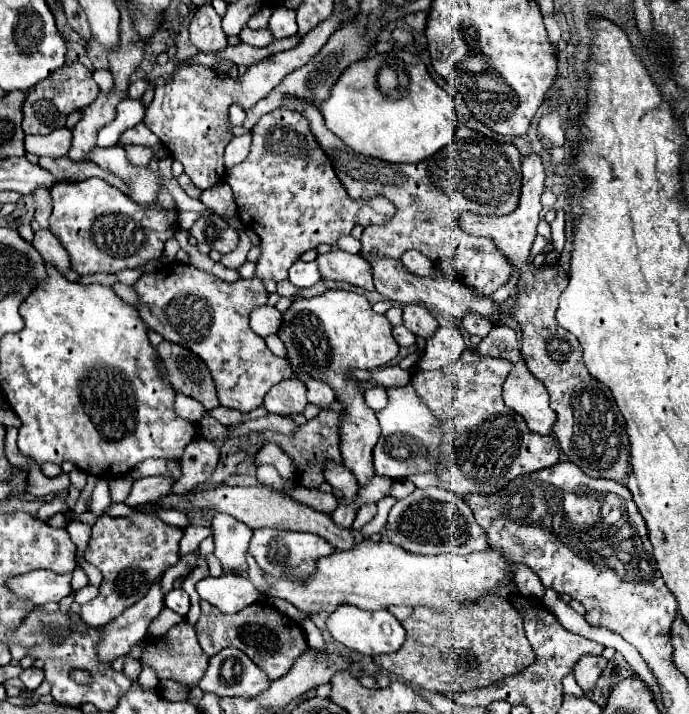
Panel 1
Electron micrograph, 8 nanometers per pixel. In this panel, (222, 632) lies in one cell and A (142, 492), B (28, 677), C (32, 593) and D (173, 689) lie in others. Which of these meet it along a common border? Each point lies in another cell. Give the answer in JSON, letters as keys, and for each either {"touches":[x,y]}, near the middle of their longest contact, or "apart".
{"A":"apart","B":"apart","C":"apart","D":"apart"}

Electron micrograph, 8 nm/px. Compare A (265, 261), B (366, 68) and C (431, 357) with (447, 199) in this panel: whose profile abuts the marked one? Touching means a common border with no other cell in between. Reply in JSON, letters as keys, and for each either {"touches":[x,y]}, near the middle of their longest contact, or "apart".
{"A":{"touches":[335,171]},"B":{"touches":[374,156]},"C":"apart"}

